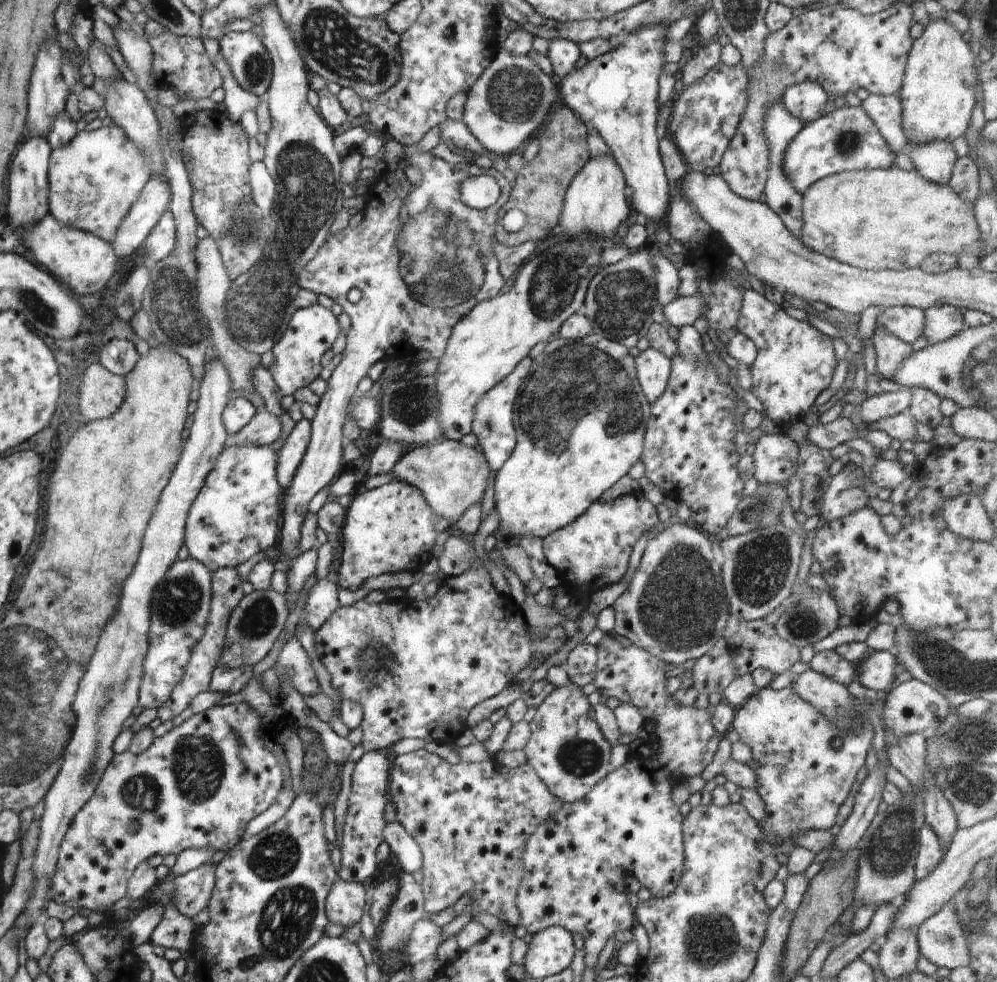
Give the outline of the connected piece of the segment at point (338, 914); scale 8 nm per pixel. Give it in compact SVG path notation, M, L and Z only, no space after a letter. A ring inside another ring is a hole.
M338 878L326 899L325 913L331 922L346 929L358 924L366 906L366 891L362 883Z

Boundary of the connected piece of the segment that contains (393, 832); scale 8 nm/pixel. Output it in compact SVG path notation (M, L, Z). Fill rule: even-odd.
M398 822L388 823L384 827L383 840L388 843L391 858L397 871L412 874L423 866L423 856L418 843L410 836Z

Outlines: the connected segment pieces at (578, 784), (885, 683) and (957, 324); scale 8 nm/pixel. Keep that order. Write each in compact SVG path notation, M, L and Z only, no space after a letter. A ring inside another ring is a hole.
M572 681L557 686L535 708L530 736L523 748L527 763L532 765L546 788L563 803L584 798L590 789L610 772L611 744L598 723L588 717L591 704L581 688Z
M875 651L857 665L856 680L876 692L887 689L896 678L898 660L894 651Z
M932 305L924 310L923 334L930 345L936 345L958 334L965 327L962 310L952 305Z

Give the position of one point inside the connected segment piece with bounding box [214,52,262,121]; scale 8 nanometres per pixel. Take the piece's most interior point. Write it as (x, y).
(237, 100)

